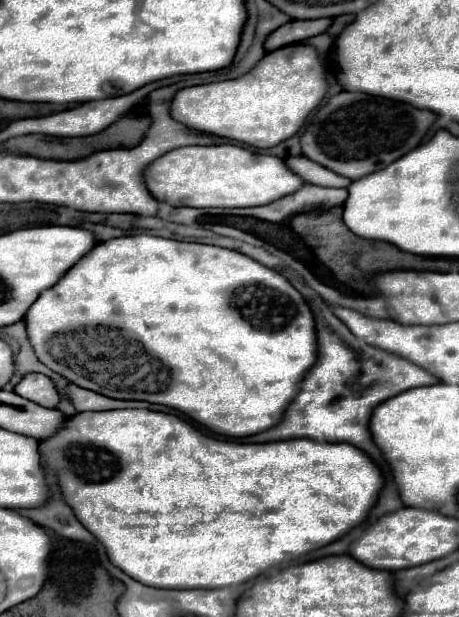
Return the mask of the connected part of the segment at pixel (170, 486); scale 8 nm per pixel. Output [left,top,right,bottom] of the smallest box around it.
[39,410,383,588]

